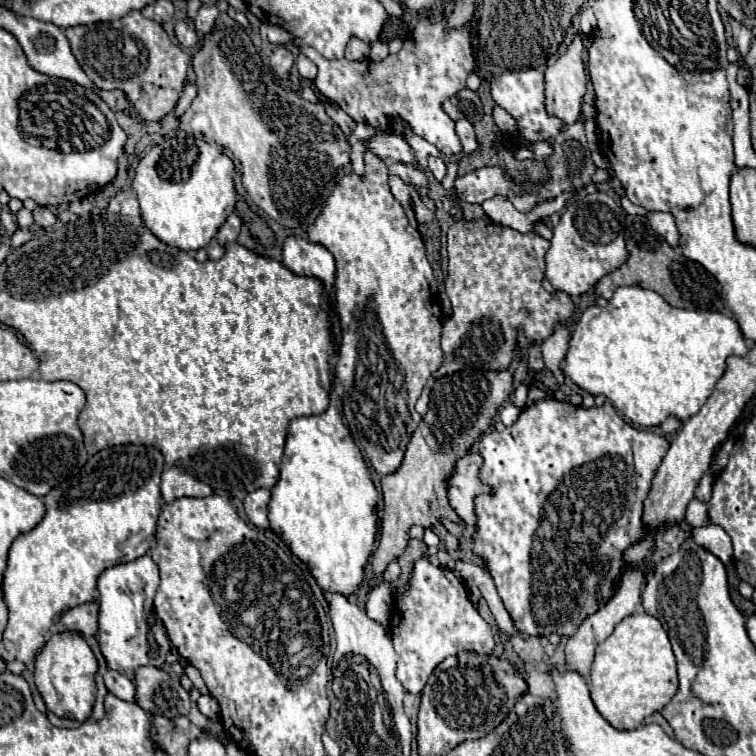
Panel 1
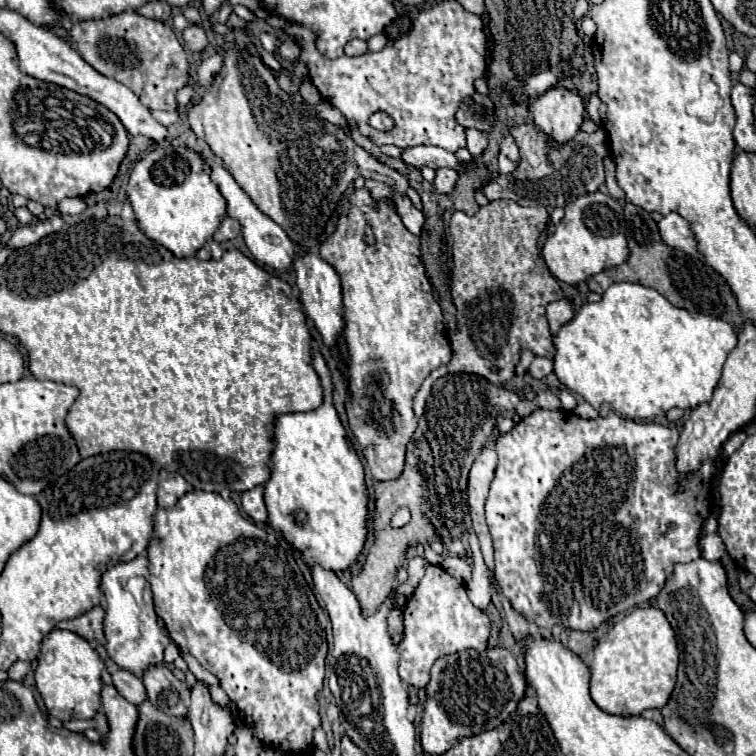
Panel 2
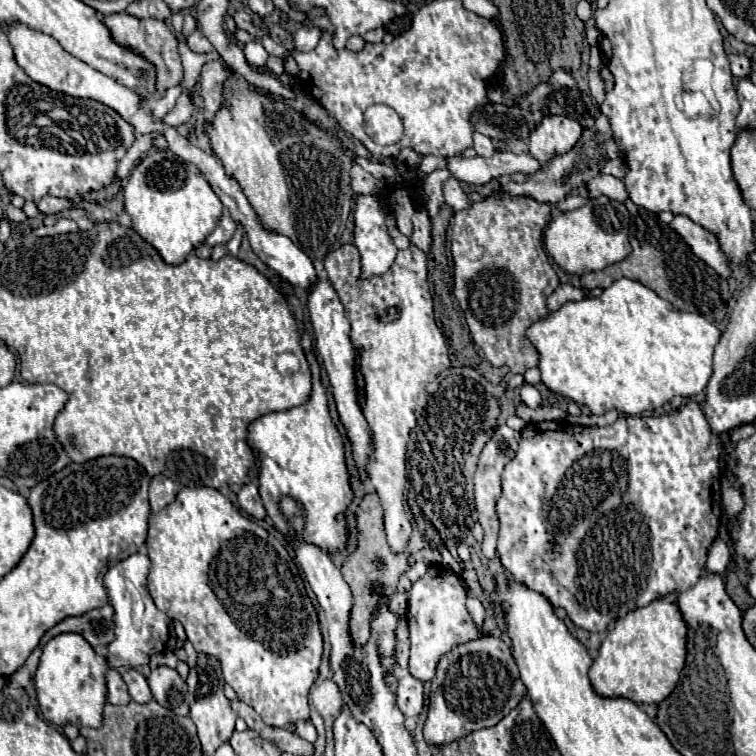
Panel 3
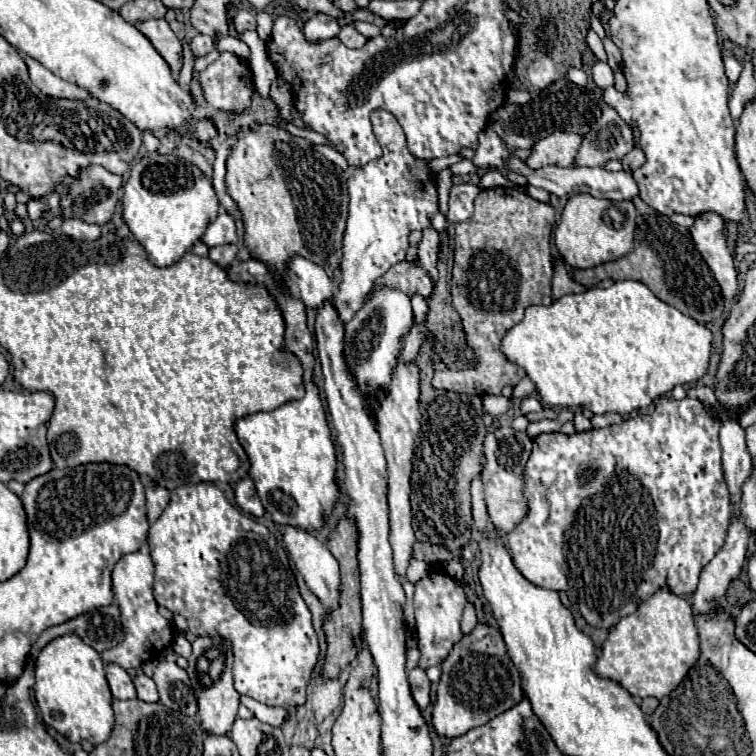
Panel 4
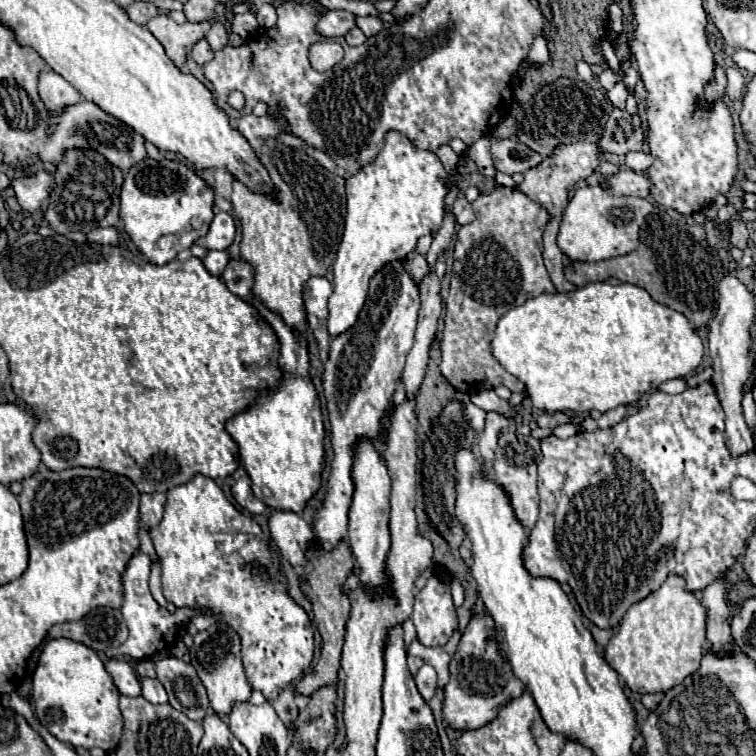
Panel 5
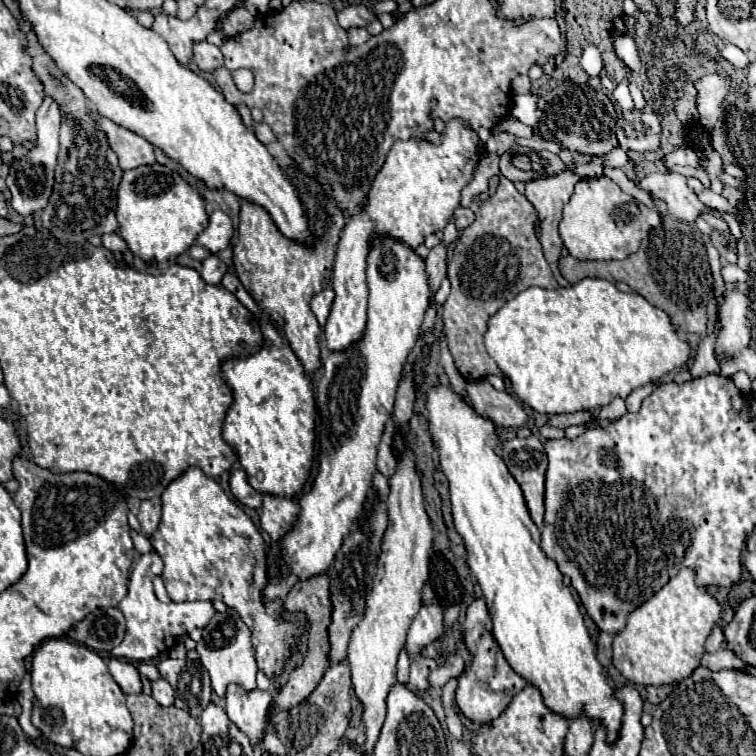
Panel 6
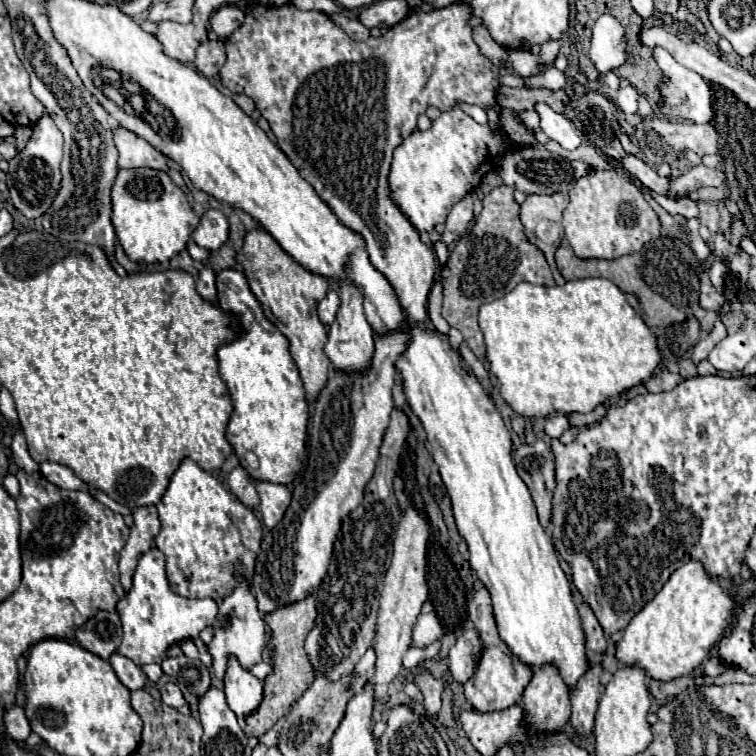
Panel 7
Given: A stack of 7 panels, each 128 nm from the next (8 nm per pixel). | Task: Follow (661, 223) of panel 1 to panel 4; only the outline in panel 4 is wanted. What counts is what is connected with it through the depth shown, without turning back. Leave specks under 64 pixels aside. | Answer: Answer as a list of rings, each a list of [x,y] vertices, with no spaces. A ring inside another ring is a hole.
[[[716,212],[700,214],[696,224],[690,228],[692,238],[696,240],[696,248],[700,248],[700,254],[704,256],[716,282],[720,284],[724,298],[736,300],[738,278],[736,278],[732,256],[726,248],[726,236],[722,230],[724,230],[724,218]]]

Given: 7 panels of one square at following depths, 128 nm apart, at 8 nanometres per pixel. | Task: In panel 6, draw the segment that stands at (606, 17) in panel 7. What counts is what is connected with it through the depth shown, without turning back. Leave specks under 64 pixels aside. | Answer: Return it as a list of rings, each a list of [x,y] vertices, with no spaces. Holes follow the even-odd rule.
[[[588,44],[588,46],[584,48],[582,68],[584,68],[592,78],[598,78],[598,74],[602,72],[604,62],[602,62],[602,54],[600,54],[600,50],[596,48],[596,44]]]

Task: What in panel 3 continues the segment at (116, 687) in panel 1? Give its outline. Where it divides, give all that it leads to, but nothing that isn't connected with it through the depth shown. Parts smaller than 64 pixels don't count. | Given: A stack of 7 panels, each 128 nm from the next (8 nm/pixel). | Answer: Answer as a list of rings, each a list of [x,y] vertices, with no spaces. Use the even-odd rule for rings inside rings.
[[[128,670],[128,672],[124,672],[124,680],[128,684],[128,690],[130,690],[130,696],[134,702],[150,702],[152,700],[152,692],[148,688],[148,682],[140,672]]]

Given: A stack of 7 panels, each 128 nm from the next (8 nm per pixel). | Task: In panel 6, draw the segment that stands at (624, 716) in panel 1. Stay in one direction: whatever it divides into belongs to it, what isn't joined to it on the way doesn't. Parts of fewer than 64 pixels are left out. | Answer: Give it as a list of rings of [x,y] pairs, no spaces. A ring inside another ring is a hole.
[[[682,568],[670,582],[628,616],[628,624],[614,636],[612,662],[634,684],[662,686],[688,678],[704,654],[706,638],[720,620],[720,604],[706,588],[696,584],[692,568]]]

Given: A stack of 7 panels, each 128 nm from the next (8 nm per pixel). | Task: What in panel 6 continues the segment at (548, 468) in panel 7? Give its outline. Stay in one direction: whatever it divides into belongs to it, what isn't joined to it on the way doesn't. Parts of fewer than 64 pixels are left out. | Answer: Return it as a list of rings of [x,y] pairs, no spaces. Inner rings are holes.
[[[530,436],[524,440],[512,438],[512,440],[502,444],[500,456],[504,458],[508,470],[512,472],[512,476],[520,484],[524,498],[526,498],[526,504],[528,504],[528,510],[532,514],[532,520],[536,522],[538,528],[542,528],[544,526],[544,476],[546,476],[546,466],[548,466],[548,458],[546,458],[542,442],[536,436]]]

